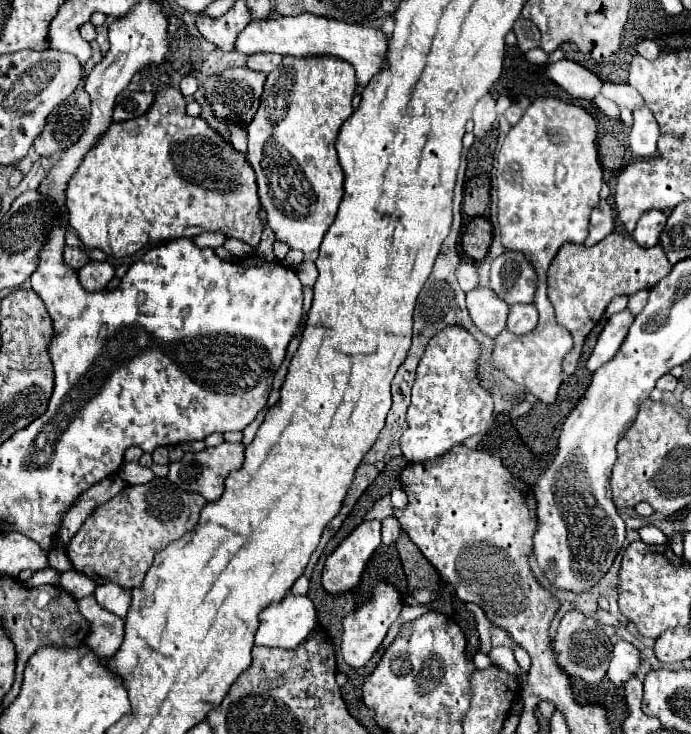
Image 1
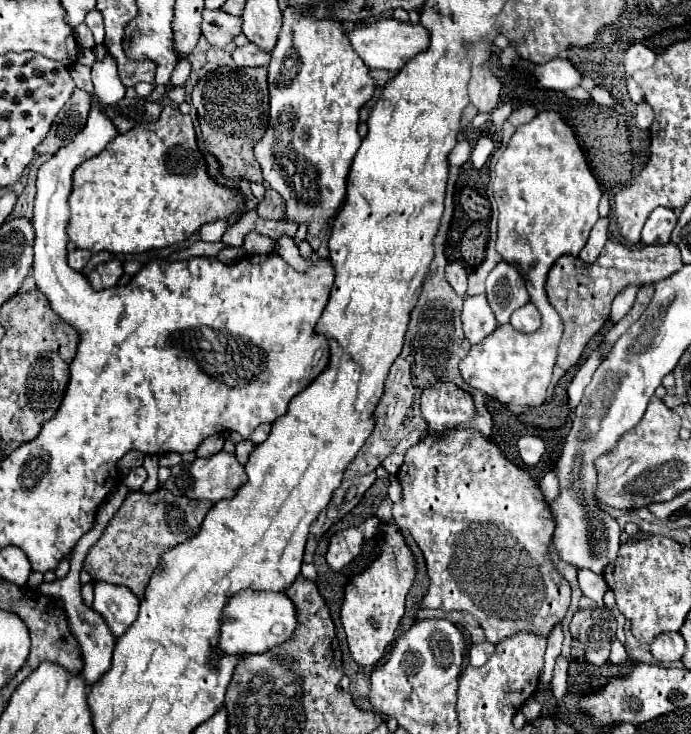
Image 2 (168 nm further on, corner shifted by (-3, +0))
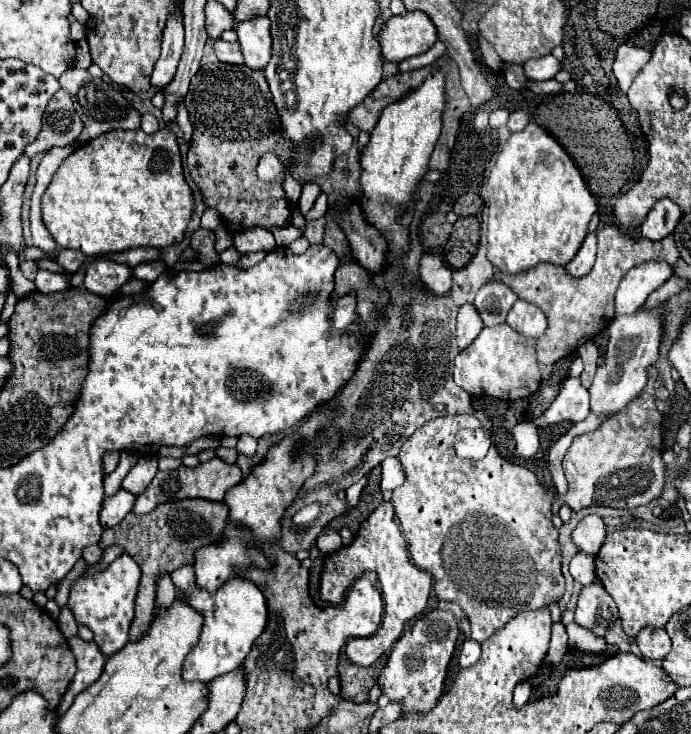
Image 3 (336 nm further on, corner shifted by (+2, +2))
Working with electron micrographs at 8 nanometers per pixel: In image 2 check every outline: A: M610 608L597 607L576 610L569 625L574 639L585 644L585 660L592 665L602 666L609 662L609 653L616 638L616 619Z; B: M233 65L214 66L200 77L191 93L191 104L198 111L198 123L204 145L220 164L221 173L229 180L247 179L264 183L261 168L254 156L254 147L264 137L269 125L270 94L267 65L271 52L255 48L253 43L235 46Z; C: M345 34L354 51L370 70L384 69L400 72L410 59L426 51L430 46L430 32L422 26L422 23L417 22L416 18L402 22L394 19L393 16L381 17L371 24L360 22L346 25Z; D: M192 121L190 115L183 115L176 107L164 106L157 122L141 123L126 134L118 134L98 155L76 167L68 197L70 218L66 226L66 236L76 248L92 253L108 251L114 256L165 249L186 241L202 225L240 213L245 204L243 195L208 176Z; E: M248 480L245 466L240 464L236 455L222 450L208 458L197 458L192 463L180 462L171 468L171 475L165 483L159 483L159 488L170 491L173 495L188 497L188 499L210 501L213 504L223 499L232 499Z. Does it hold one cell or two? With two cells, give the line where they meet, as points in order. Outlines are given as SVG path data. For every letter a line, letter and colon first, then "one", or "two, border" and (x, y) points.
A: one
B: two, border (233, 65), (250, 66), (266, 66)
C: one
D: one
E: one

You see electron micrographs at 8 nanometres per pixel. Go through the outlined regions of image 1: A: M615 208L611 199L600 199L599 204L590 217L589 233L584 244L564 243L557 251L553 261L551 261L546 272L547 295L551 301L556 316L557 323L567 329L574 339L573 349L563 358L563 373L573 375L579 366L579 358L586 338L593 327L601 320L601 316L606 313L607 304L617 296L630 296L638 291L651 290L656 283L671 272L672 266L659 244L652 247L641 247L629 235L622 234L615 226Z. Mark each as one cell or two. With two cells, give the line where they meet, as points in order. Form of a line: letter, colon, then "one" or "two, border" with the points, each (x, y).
A: two, border (617, 230), (605, 235), (594, 244), (584, 244)

